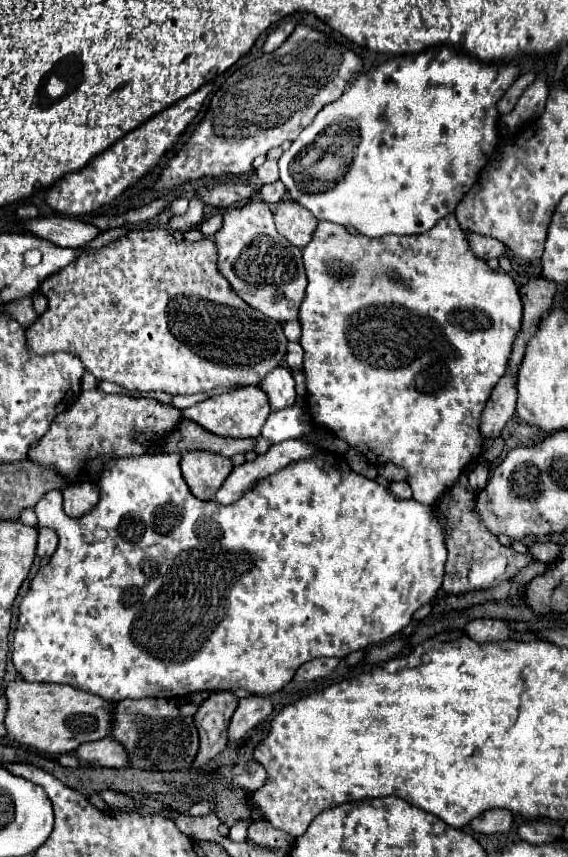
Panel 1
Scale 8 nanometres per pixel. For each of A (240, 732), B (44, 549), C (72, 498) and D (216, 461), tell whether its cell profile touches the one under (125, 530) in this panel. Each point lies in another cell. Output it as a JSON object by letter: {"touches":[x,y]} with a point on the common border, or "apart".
{"A":{"touches":[261,695]},"B":{"touches":[57,537]},"C":{"touches":[82,515]},"D":{"touches":[188,485]}}

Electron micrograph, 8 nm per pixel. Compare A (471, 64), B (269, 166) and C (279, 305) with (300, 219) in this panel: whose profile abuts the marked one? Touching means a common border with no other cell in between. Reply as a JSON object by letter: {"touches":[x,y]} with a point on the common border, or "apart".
{"A":{"touches":[303,207]},"B":"apart","C":{"touches":[280,233]}}

